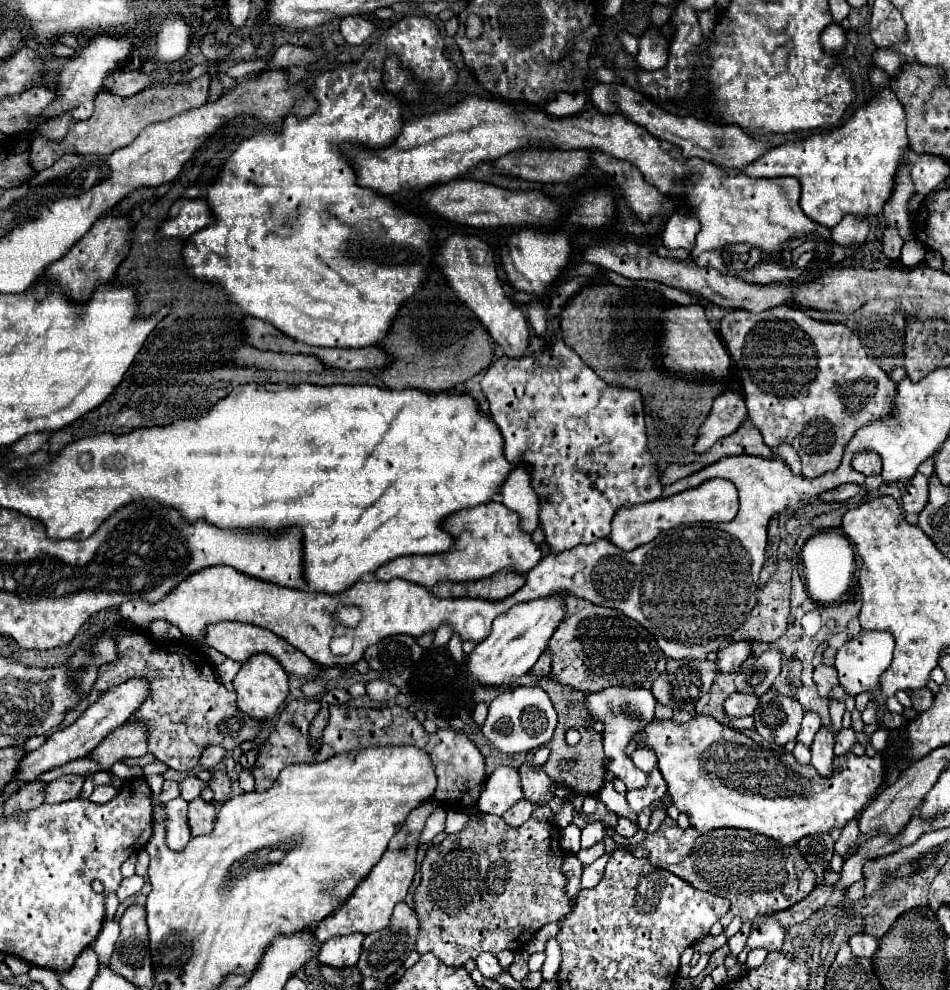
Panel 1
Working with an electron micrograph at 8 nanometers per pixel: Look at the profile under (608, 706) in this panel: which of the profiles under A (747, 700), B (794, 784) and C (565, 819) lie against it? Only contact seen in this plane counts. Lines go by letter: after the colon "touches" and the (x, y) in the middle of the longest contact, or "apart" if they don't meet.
A: apart
B: touches (643, 727)
C: apart

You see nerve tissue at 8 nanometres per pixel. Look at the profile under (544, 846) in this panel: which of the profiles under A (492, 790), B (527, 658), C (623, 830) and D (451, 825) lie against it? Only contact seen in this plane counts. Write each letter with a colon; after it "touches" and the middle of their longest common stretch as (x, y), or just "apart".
A: touches (490, 813)
B: apart
C: apart
D: touches (461, 829)

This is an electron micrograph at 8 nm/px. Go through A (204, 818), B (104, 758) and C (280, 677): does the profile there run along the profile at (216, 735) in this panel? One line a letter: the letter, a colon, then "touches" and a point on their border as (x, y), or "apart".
A: apart
B: touches (147, 732)
C: touches (243, 711)

